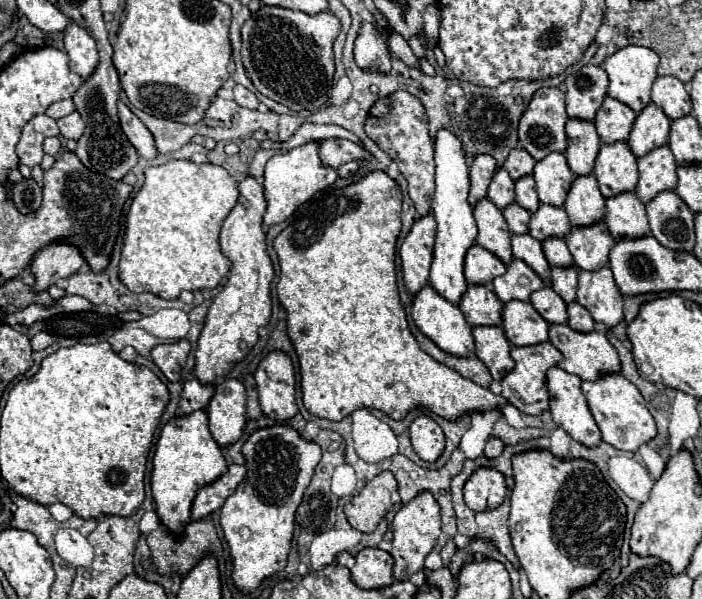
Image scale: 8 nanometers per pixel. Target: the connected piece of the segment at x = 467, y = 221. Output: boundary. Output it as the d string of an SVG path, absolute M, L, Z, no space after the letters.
M440 128L434 140L434 158L436 158L436 194L432 198L432 212L438 222L436 230L436 246L434 246L434 258L430 268L430 284L432 288L450 300L452 304L460 302L460 296L468 288L468 282L464 278L464 256L468 248L476 240L476 222L472 218L472 206L468 202L468 190L470 190L470 176L468 176L468 164L466 154L462 152L462 142L452 130Z

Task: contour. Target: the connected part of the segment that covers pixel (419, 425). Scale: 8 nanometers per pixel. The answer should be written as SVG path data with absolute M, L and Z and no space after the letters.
M420 414L412 424L410 424L410 440L416 450L416 454L426 460L434 462L442 450L444 450L444 432L442 428L434 422L430 414Z

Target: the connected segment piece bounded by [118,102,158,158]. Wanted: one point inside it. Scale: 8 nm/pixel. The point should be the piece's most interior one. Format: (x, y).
(140, 138)

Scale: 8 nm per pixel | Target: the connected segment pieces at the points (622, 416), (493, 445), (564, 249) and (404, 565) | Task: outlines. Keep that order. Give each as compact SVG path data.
M604 372L598 380L582 382L582 392L588 400L590 412L602 432L602 440L612 444L618 450L638 450L640 444L652 440L656 436L656 424L652 414L646 408L646 400L640 390L624 378L620 372Z
M490 438L490 440L486 442L484 456L488 456L488 458L496 458L496 456L500 456L500 454L502 454L502 450L504 450L502 440L498 440L498 438Z
M556 236L546 238L542 242L542 250L544 250L550 266L570 266L574 262L572 254L570 254L570 250L562 238L556 238Z
M420 492L416 498L412 498L408 504L404 504L394 520L392 520L392 558L394 558L394 578L396 580L406 580L410 574L418 572L424 568L424 558L428 552L436 546L438 536L440 536L440 508L438 502L434 500L432 492Z

